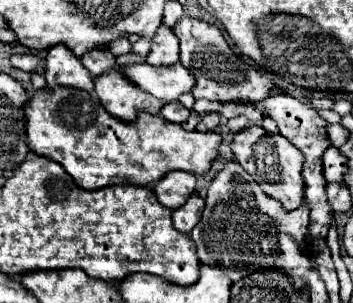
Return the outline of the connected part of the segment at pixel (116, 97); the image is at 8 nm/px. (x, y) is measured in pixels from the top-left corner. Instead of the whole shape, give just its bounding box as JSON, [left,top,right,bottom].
[94,65,164,121]

